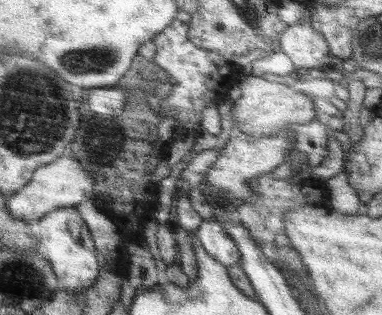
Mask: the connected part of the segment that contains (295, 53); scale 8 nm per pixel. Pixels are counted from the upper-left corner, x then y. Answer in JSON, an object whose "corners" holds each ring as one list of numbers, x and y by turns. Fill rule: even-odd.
{"corners":[[294,24,280,35,281,51,300,72,331,67,333,55,328,40,310,24]]}

